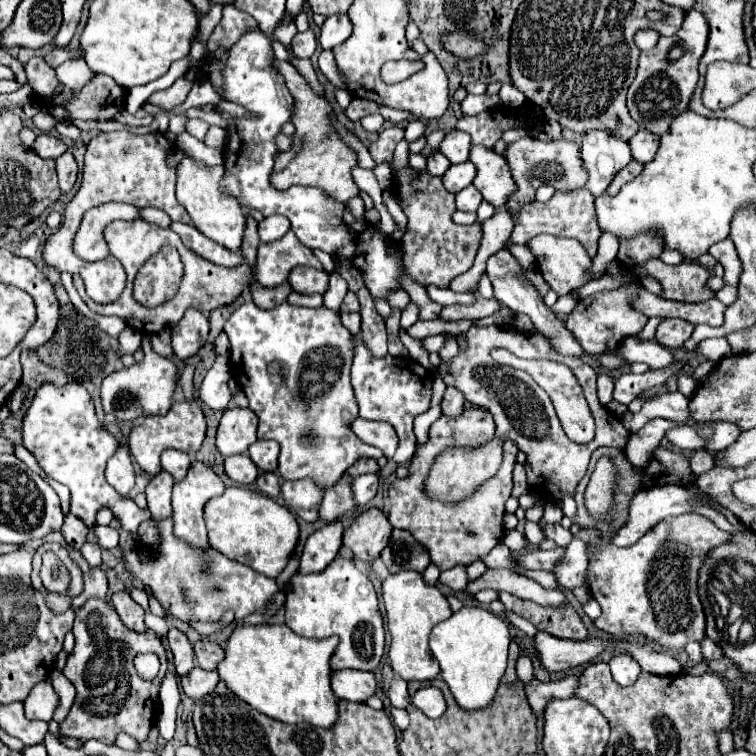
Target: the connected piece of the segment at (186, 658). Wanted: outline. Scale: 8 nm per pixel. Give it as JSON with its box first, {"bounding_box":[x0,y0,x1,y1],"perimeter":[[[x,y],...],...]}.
{"bounding_box":[168,628,196,676],"perimeter":[[[170,628],[168,642],[170,642],[170,650],[174,654],[176,674],[184,676],[186,672],[190,672],[196,666],[196,662],[194,662],[194,648],[192,648],[190,640],[186,638],[186,634],[176,630],[176,628]]]}

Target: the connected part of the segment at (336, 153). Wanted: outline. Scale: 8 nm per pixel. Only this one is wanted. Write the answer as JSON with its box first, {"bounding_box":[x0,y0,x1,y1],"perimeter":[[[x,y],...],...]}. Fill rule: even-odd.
{"bounding_box":[272,62,358,202],"perimeter":[[[276,62],[276,68],[284,74],[286,86],[296,100],[292,116],[292,124],[296,126],[296,136],[294,136],[294,148],[276,156],[272,184],[278,190],[286,190],[292,184],[316,186],[328,192],[332,198],[348,202],[350,198],[358,196],[358,186],[352,180],[352,168],[358,164],[358,154],[340,138],[340,134],[332,126],[334,106],[324,96],[316,96],[316,92],[308,88],[308,82],[304,82],[304,76],[300,76],[300,72],[292,68],[292,64]]]}

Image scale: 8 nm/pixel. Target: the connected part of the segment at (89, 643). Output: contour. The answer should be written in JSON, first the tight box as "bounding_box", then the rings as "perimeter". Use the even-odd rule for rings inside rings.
{"bounding_box":[60,600,166,744],"perimeter":[[[88,600],[78,612],[74,620],[74,636],[76,644],[74,650],[68,656],[68,662],[64,666],[64,676],[74,684],[76,688],[76,700],[66,716],[64,722],[60,722],[60,736],[62,738],[94,738],[104,744],[114,744],[118,732],[128,732],[134,736],[138,742],[144,742],[158,718],[160,712],[160,702],[158,702],[158,692],[162,678],[166,674],[166,650],[160,642],[160,638],[154,632],[144,632],[138,634],[134,630],[128,630],[122,620],[118,618],[116,610],[106,602],[106,600]],[[142,652],[154,652],[160,658],[160,672],[154,680],[144,680],[138,676],[134,668],[134,658]]]}

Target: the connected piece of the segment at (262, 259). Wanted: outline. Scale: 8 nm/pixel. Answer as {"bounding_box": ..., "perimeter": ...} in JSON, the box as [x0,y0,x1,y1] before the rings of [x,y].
{"bounding_box":[256,232,322,288],"perimeter":[[[288,232],[284,238],[276,242],[260,244],[258,260],[256,260],[256,280],[268,288],[278,286],[286,282],[292,268],[302,264],[318,270],[322,268],[322,264],[312,254],[312,250],[300,244],[300,240],[296,240],[292,232]]]}

